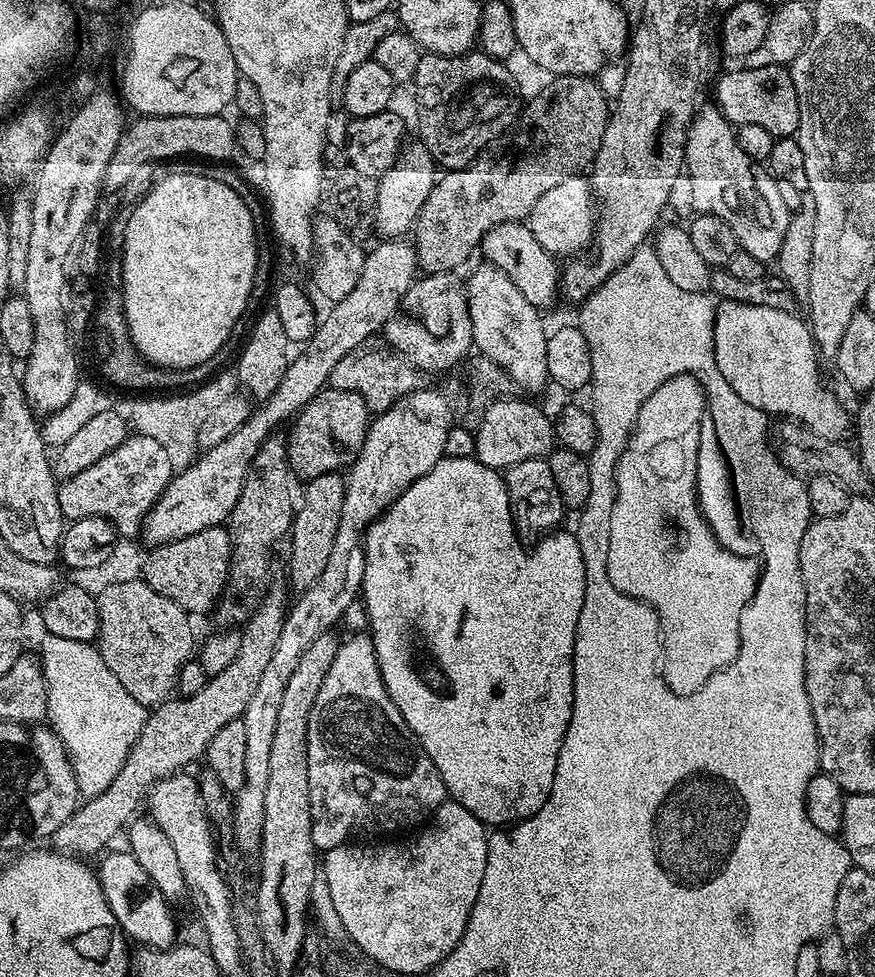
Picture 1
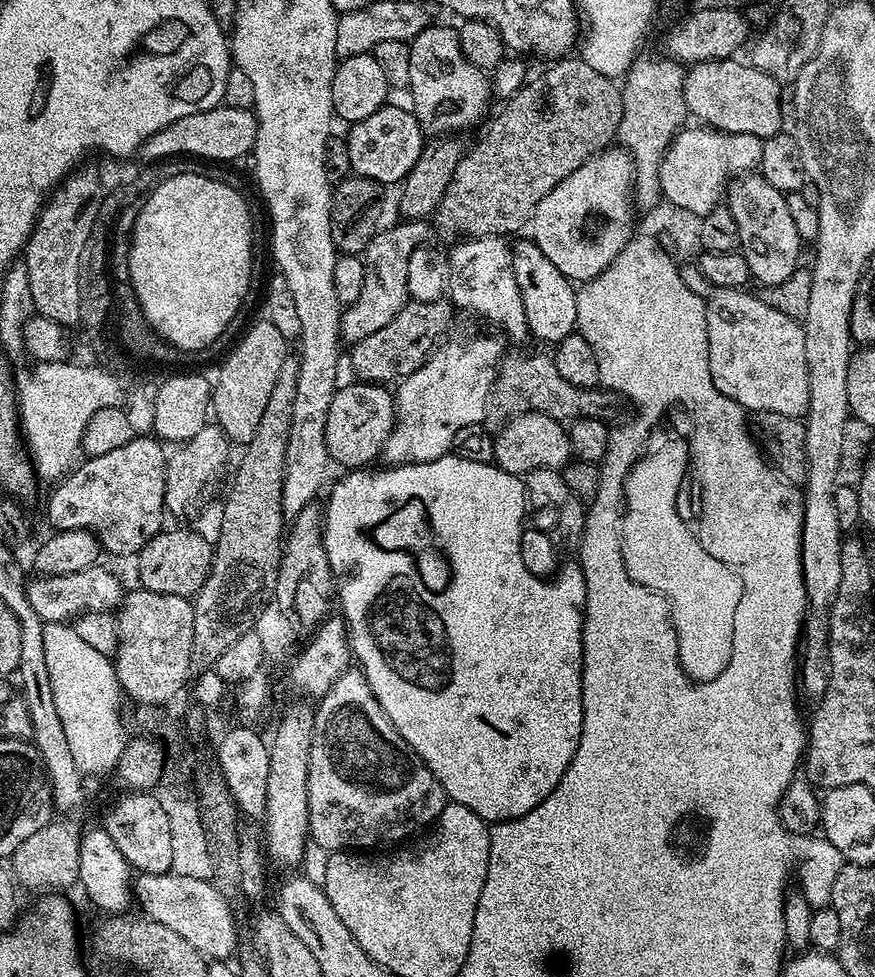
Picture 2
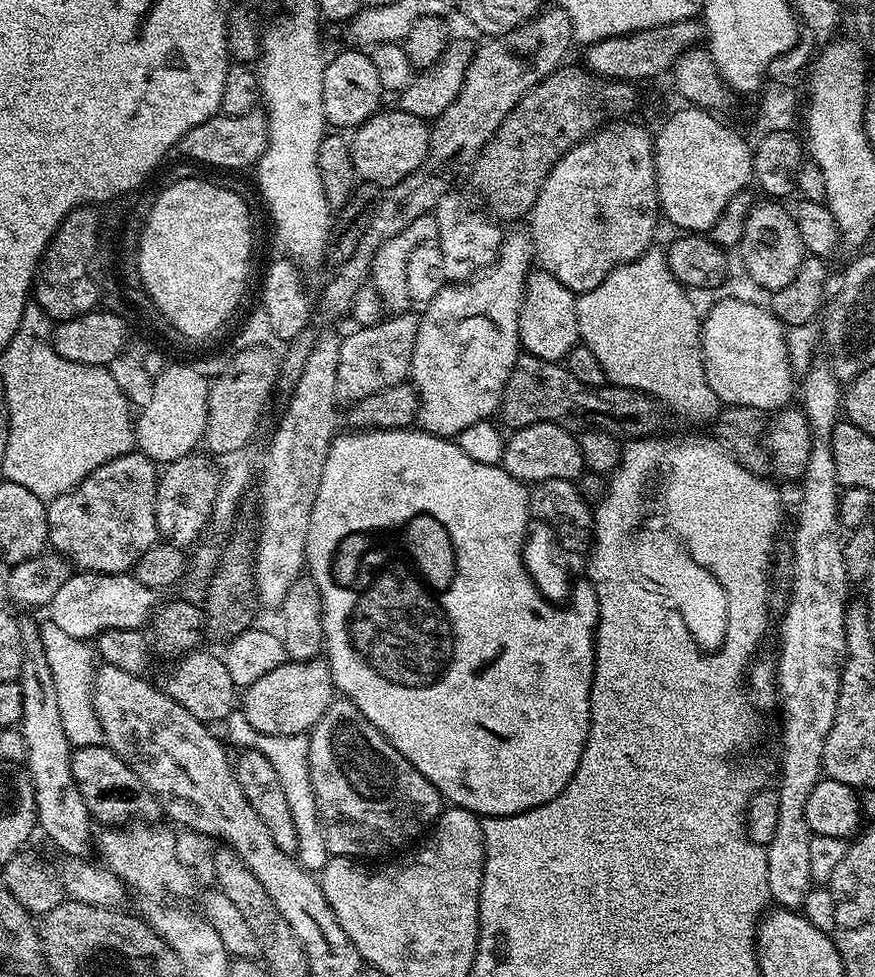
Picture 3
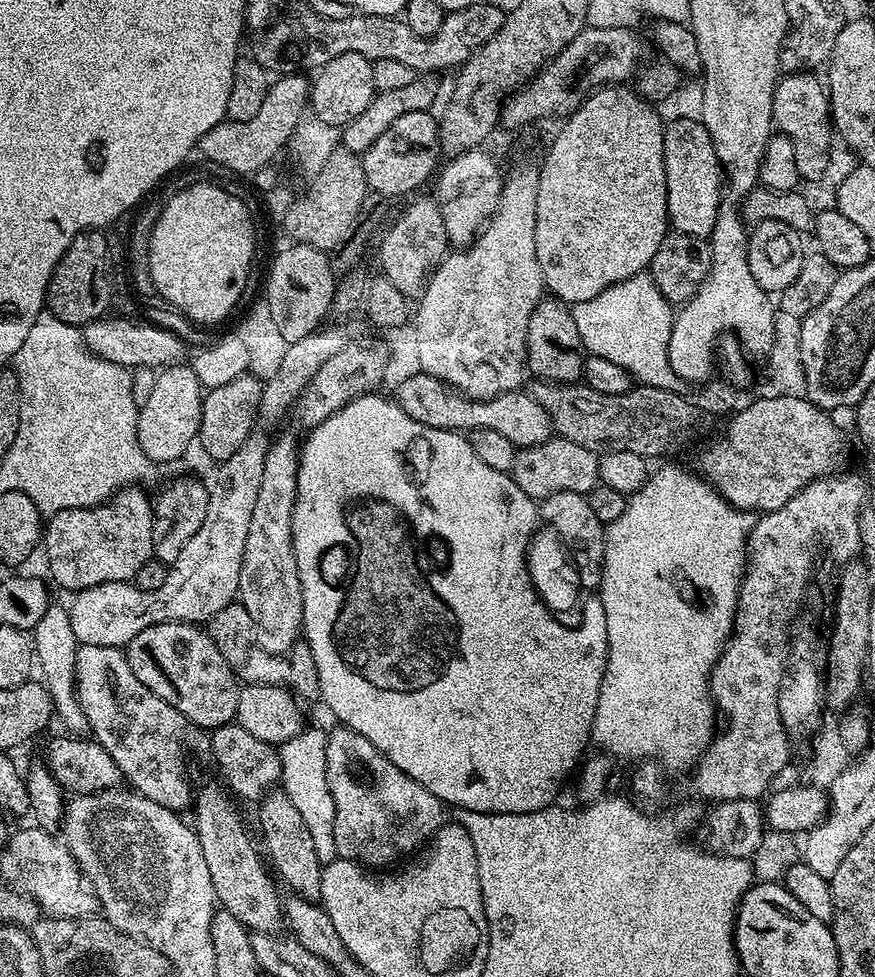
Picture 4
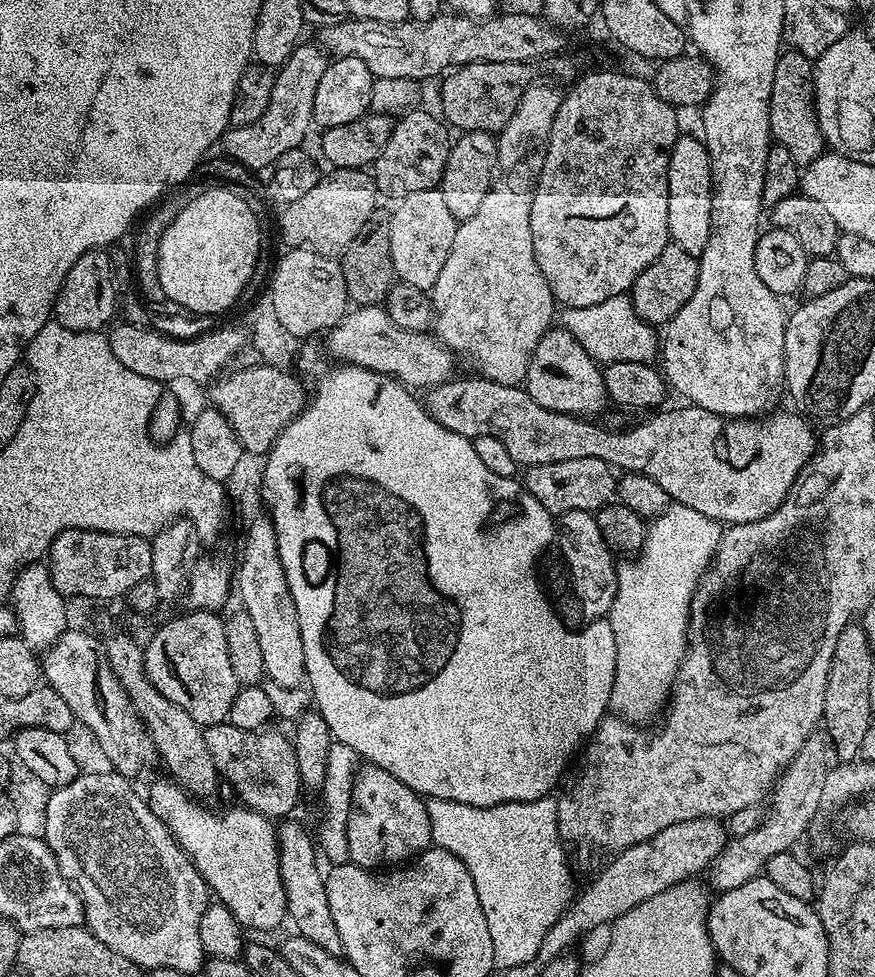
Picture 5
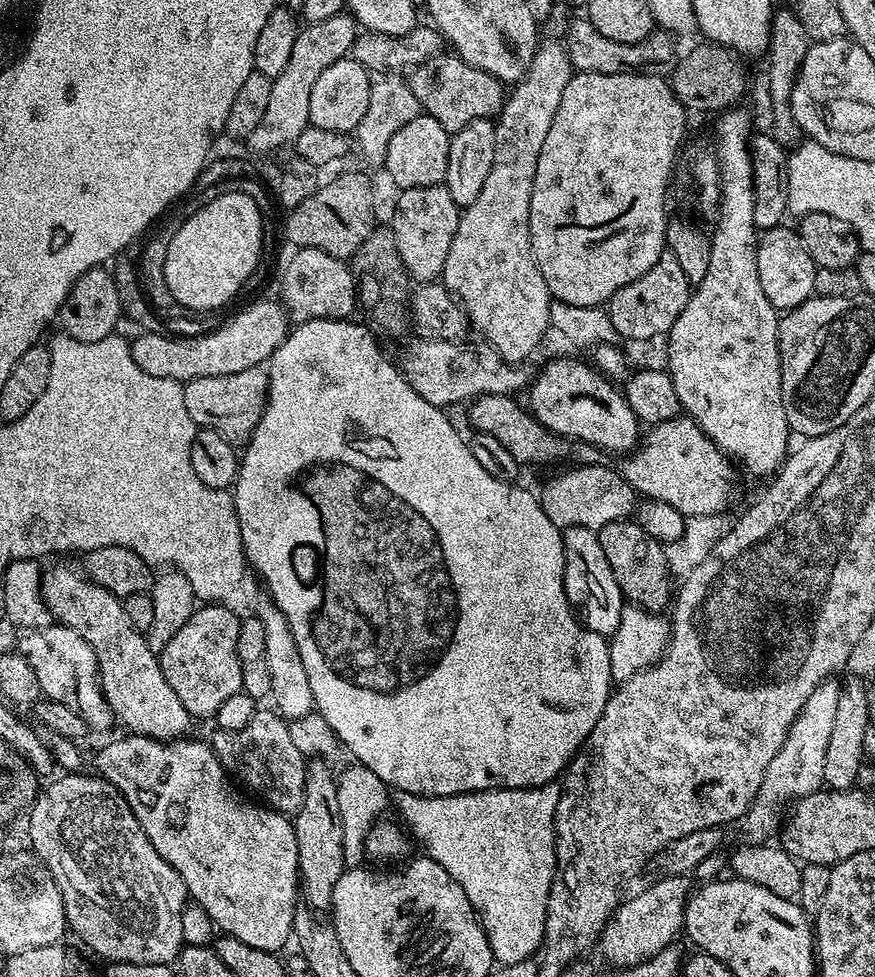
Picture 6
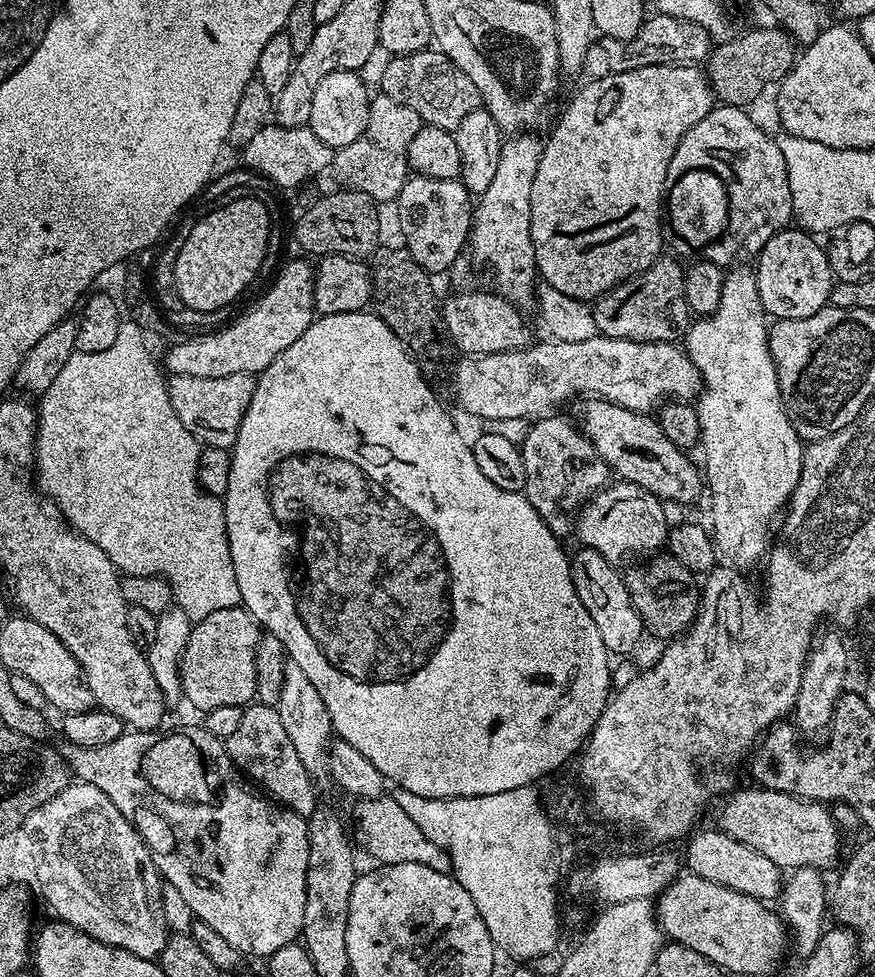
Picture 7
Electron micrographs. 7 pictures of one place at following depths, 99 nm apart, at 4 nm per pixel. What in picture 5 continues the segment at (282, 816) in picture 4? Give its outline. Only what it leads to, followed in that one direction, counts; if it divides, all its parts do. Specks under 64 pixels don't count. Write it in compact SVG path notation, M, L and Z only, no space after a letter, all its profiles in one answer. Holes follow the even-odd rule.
M288 818L277 827L276 841L278 842L278 866L282 874L282 886L286 890L286 902L288 903L287 919L292 920L292 924L299 935L306 937L310 942L317 946L322 946L323 950L329 951L330 954L343 957L344 947L342 938L338 938L338 926L334 926L334 918L330 914L330 898L326 898L326 876L320 872L320 864L316 861L318 858L318 844L306 829L300 824L295 824L295 819Z

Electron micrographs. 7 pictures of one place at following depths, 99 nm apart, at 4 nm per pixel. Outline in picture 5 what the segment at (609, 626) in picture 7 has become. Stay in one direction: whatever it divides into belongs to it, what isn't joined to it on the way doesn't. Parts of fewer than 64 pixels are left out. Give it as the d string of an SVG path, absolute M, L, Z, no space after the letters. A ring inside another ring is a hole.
M570 510L558 516L558 548L568 563L568 572L576 581L572 584L572 592L576 595L576 604L585 617L591 622L607 617L614 606L614 594L618 590L617 557L608 547L606 538L602 538L602 530L598 530L595 515L586 510Z

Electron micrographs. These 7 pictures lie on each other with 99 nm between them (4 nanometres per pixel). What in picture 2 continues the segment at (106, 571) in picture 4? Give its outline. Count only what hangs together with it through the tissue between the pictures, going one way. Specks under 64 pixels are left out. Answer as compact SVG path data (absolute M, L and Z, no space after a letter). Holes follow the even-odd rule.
M136 434L130 442L106 454L89 456L85 464L73 467L55 485L52 497L48 500L48 520L55 531L86 530L98 538L105 553L113 552L116 556L135 557L165 527L166 509L166 466L169 453L164 452L165 445L159 439L148 434Z

